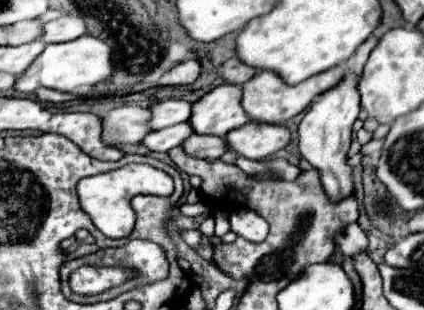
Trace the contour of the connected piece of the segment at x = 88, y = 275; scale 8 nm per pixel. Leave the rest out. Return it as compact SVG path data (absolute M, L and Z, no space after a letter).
M82 266L72 274L70 286L78 294L98 294L112 286L118 286L122 282L130 280L128 268L94 268L94 266Z

